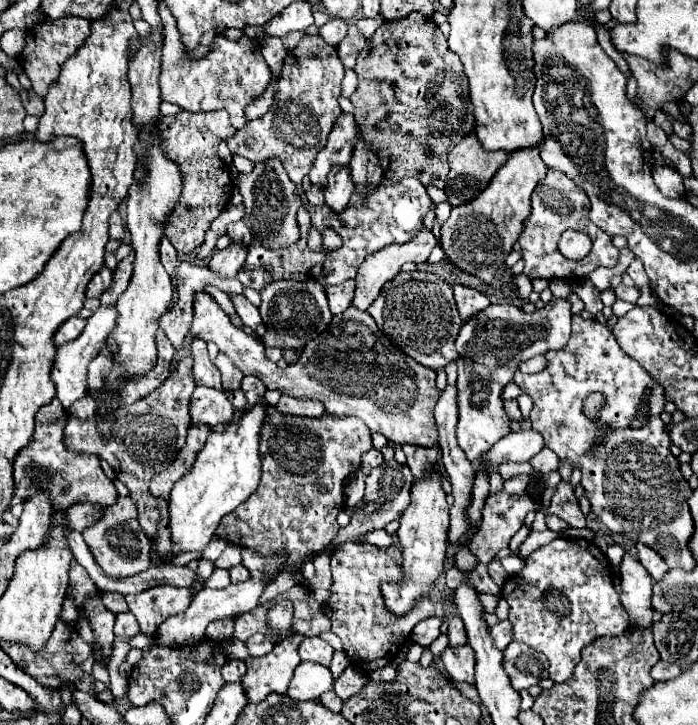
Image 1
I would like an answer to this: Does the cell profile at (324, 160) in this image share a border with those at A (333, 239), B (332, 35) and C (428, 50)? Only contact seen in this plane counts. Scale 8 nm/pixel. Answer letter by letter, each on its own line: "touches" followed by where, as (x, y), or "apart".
A: apart
B: apart
C: touches (354, 121)

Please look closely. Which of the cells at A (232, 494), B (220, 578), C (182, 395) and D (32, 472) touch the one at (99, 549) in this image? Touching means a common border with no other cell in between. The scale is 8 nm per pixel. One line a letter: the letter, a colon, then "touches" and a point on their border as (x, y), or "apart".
A: touches (148, 553)
B: apart
C: touches (138, 519)
D: touches (112, 504)

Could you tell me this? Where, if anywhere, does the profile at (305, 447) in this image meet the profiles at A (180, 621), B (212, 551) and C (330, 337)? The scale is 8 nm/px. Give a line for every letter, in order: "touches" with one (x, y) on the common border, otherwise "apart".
A: touches (257, 552)
B: touches (222, 538)
C: touches (352, 414)

